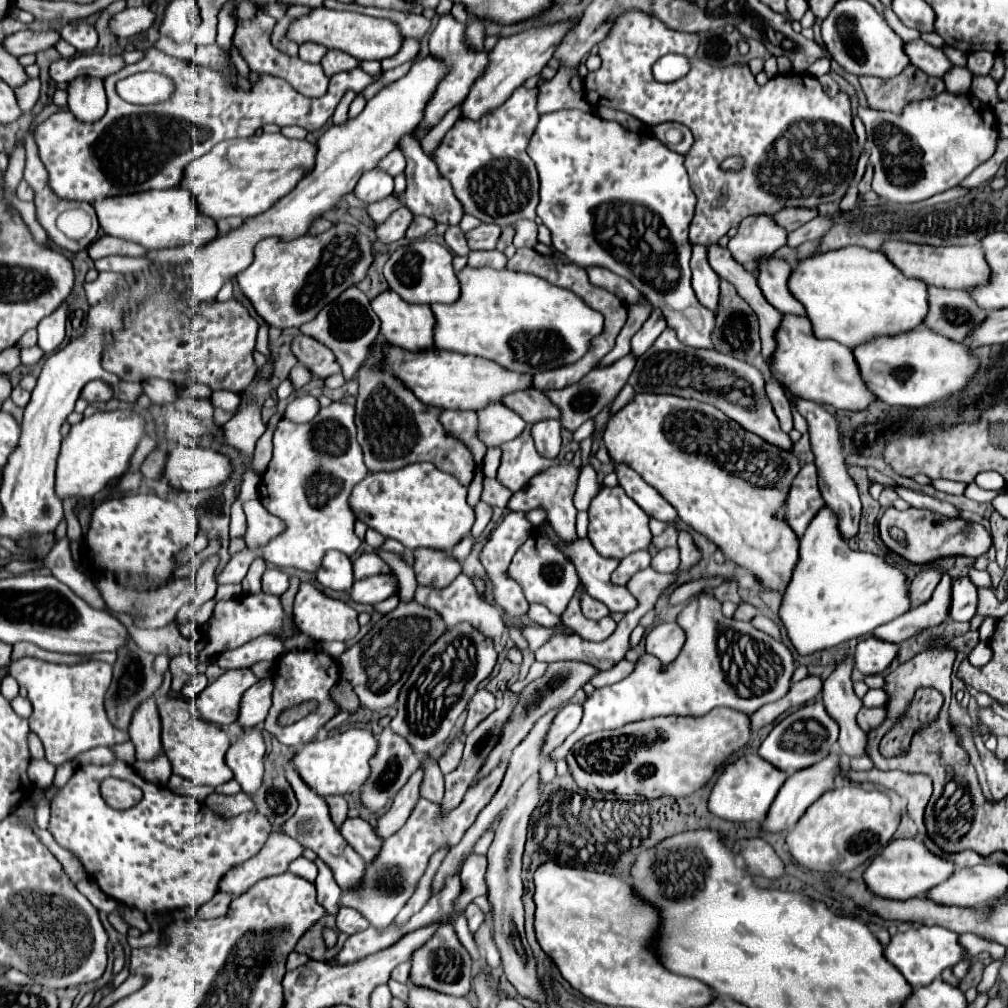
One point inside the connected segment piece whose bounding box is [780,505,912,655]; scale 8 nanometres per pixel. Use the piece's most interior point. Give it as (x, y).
(836, 594)

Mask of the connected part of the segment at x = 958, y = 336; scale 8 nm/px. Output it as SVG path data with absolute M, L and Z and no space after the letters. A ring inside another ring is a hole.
M928 287L928 301L930 311L924 325L958 343L964 343L972 329L988 317L966 291Z

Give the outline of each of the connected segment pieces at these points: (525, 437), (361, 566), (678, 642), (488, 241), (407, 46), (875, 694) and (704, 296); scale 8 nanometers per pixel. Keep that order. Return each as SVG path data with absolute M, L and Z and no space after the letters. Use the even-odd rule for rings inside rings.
M524 431L518 439L502 445L502 463L498 467L498 479L512 491L518 491L538 471L556 465L556 461L542 459L534 447L530 431Z
M362 553L356 561L354 561L354 577L356 579L364 579L364 577L372 577L378 573L390 573L388 563L376 553Z
M662 623L646 633L644 643L646 653L658 657L662 663L670 663L682 649L684 635L676 623Z
M482 223L480 227L466 233L466 241L468 241L468 247L472 251L494 249L498 237L500 237L500 227L498 225L486 225L486 223Z
M406 41L406 43L400 47L400 51L398 51L396 55L392 55L392 57L380 61L380 63L382 63L382 71L394 69L394 67L398 67L398 65L410 61L410 59L418 53L418 49L420 49L420 43L418 43L418 41Z
M870 689L866 695L864 695L864 699L862 699L862 703L864 703L864 707L884 707L886 703L888 703L888 693L886 691L882 691L882 689Z
M692 247L692 289L698 297L698 301L708 307L712 313L718 311L718 293L720 293L720 277L708 267L706 259L706 247Z

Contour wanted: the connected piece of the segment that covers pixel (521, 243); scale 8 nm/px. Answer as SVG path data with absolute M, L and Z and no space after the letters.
M520 219L520 221L514 221L512 227L514 227L514 231L516 231L516 235L514 235L513 238L513 244L516 249L521 247L534 247L534 243L536 243L536 233L538 233L534 221L524 221L524 219Z

